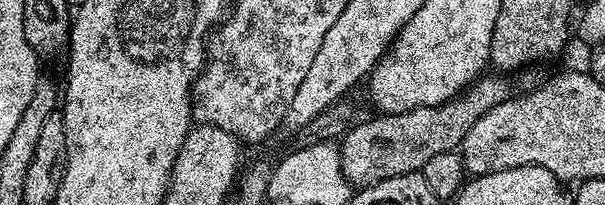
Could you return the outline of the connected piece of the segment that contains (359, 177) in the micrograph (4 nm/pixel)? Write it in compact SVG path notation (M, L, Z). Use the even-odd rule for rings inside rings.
M489 76L478 77L464 93L442 105L419 107L402 113L381 113L373 115L377 117L370 121L358 120L345 133L339 145L343 175L349 184L364 187L383 179L395 179L395 175L420 173L434 155L456 150L477 119L487 115L491 107L508 101L511 96L508 76Z

